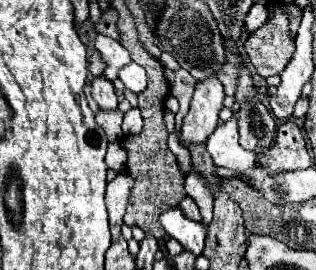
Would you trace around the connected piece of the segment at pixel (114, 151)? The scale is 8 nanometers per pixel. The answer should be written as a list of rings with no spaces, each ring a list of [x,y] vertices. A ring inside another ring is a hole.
[[[108,144],[108,152],[106,152],[106,166],[114,172],[124,172],[124,164],[126,164],[126,152],[120,144]]]

